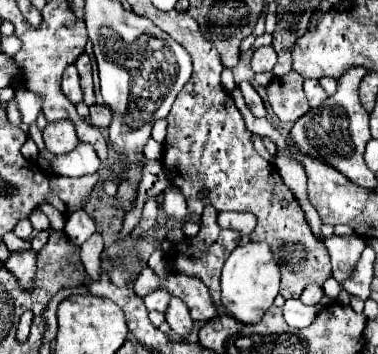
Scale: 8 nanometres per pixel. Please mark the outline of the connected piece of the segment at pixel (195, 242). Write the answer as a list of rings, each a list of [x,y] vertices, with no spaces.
[[[206,206],[204,212],[202,212],[202,218],[200,218],[200,232],[196,236],[192,236],[192,238],[184,238],[182,242],[176,242],[168,250],[168,254],[164,252],[164,256],[166,256],[166,264],[170,266],[172,272],[196,276],[208,286],[210,298],[214,302],[214,308],[216,308],[218,316],[222,316],[222,310],[218,310],[218,302],[222,302],[222,296],[220,296],[220,270],[222,270],[224,260],[234,250],[234,246],[238,246],[240,234],[236,230],[230,230],[230,228],[228,230],[220,228],[216,218],[218,218],[218,212],[212,206]]]

